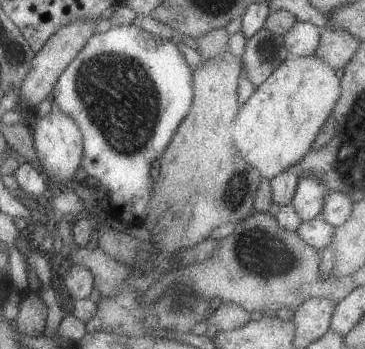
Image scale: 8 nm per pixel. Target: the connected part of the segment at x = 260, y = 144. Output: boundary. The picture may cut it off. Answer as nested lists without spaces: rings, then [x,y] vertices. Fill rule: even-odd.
[[[316,54],[312,57],[292,55],[288,63],[284,63],[266,83],[258,88],[254,97],[246,105],[241,105],[234,133],[236,147],[240,147],[248,163],[258,168],[264,180],[274,181],[278,175],[293,171],[294,167],[312,153],[312,143],[318,139],[322,127],[334,113],[336,101],[340,96],[340,79],[332,69],[332,64],[325,59],[320,59]]]

